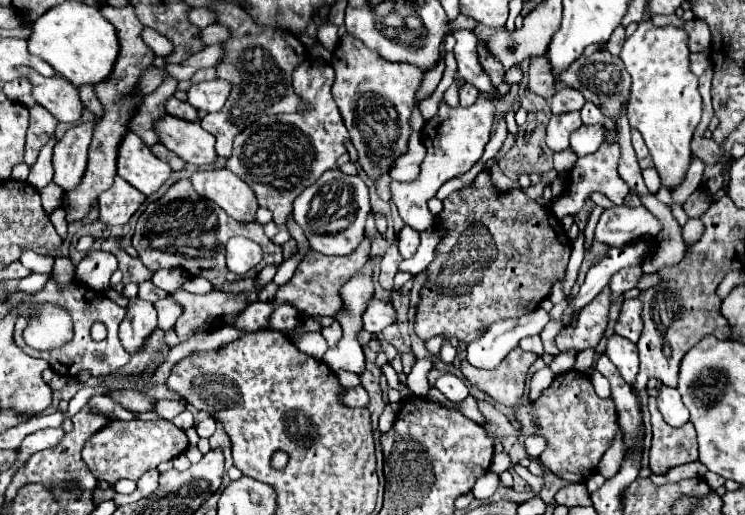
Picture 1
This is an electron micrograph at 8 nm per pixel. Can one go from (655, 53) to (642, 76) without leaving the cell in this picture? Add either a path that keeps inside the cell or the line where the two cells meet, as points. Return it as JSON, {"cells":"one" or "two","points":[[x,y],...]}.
{"cells":"one","points":[[655,66]]}

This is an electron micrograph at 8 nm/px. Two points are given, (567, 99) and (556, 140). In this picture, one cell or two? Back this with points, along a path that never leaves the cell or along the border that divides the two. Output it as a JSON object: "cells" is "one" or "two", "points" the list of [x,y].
{"cells":"two","points":[[552,115],[566,114],[569,112],[579,111]]}

